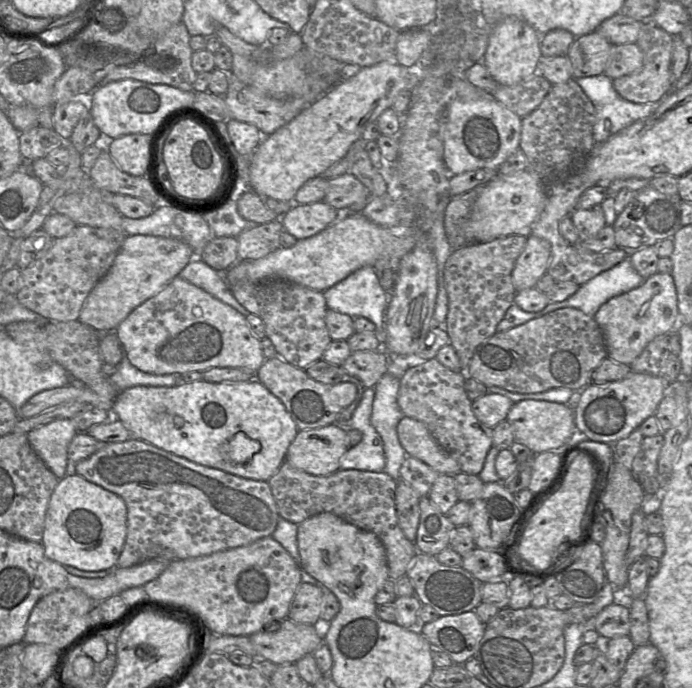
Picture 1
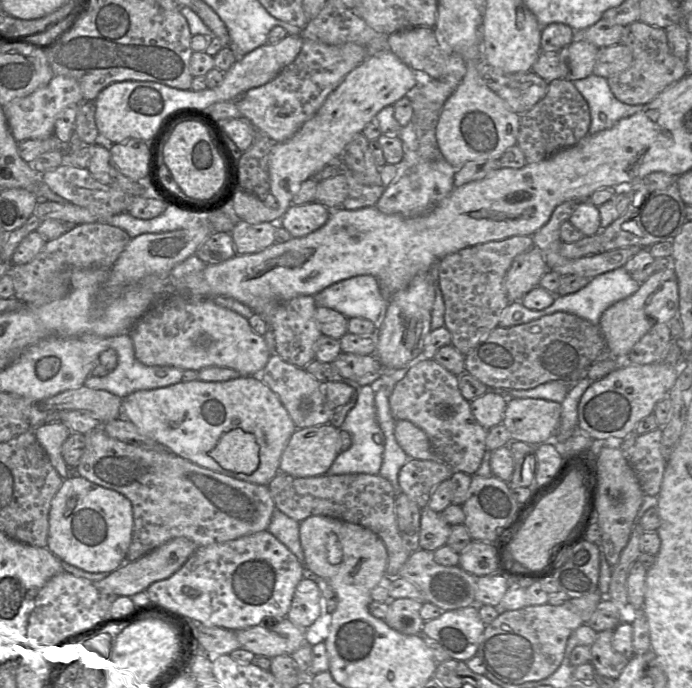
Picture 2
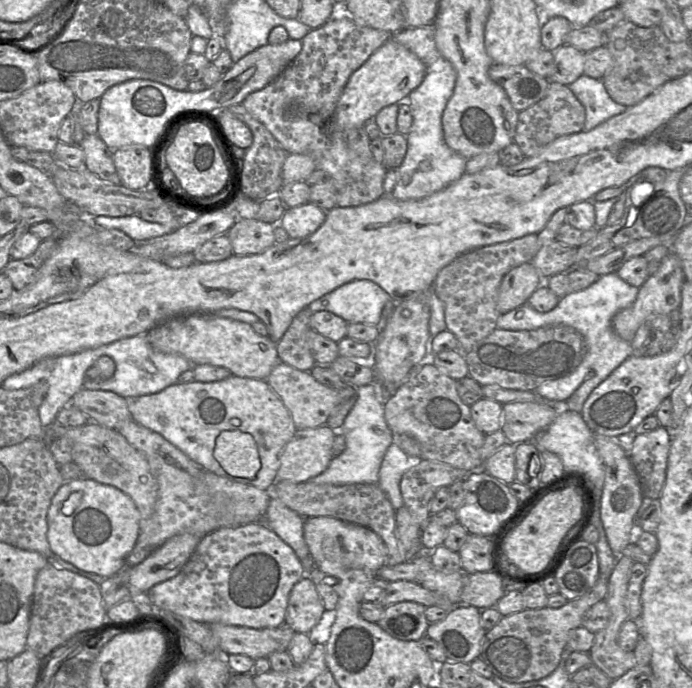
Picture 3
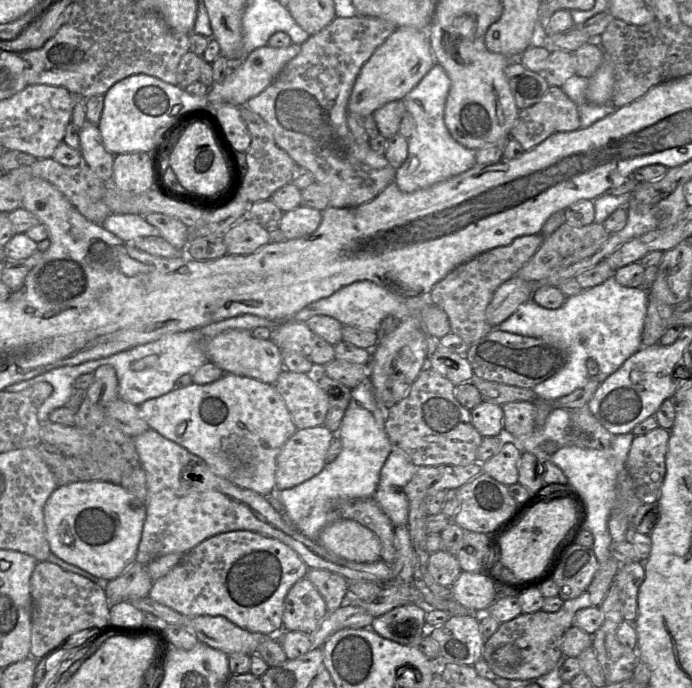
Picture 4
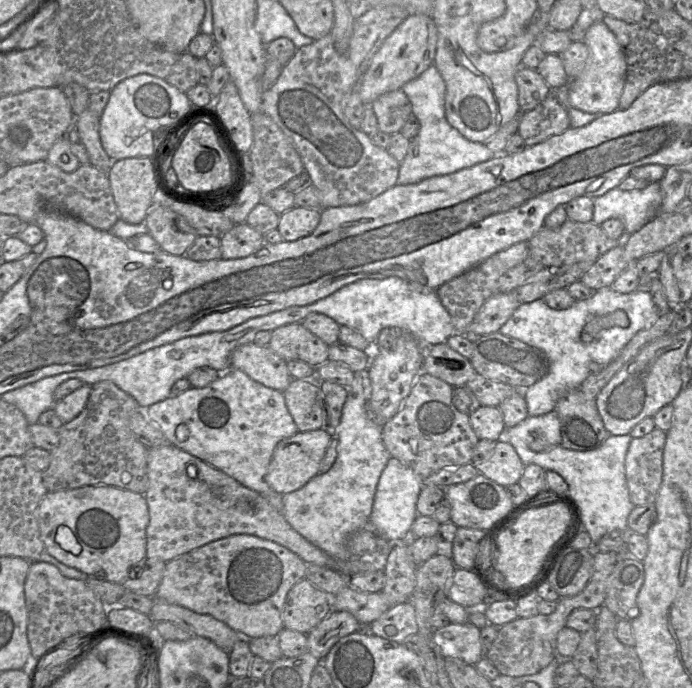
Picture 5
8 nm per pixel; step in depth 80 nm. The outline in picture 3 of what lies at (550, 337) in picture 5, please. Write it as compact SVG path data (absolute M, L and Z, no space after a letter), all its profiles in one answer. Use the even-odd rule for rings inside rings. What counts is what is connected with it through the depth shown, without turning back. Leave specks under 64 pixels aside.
M615 273L602 275L593 284L585 289L572 292L560 297L557 306L548 312L538 312L528 303L500 314L496 328L504 330L535 330L549 325L564 324L578 330L585 338L588 352L582 363L571 374L542 383L535 391L540 396L556 402L566 402L577 388L588 378L590 371L595 371L599 377L595 388L604 381L622 362L632 355L631 342L622 339L612 328L614 315L633 304L638 287L625 282Z

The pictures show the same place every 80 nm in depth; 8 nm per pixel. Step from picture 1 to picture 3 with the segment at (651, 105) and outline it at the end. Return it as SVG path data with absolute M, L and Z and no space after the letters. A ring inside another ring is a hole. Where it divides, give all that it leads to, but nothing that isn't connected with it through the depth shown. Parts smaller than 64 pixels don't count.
M582 75L568 86L585 108L584 131L594 129L609 118L623 113L627 108L610 97L602 79Z

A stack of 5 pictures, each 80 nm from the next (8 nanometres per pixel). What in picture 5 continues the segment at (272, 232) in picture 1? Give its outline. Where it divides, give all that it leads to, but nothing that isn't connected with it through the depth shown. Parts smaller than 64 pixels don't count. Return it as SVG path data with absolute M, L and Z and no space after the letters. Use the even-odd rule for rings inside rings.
M242 222L235 224L220 237L222 259L244 258L260 250L264 235Z

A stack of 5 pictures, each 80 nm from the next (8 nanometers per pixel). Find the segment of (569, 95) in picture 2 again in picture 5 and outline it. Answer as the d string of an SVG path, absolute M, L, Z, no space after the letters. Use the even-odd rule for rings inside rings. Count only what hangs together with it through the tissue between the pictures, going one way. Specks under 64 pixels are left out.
M551 91L534 109L520 113L517 134L529 147L559 135L568 128L570 128L568 112L558 101L555 92Z

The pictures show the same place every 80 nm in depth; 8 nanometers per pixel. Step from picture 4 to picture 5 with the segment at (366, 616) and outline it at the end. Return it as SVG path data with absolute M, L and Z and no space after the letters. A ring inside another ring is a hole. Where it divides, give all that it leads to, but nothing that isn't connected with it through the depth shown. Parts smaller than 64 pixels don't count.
M332 610L307 634L308 651L322 661L341 638L362 628L363 626L351 613Z

